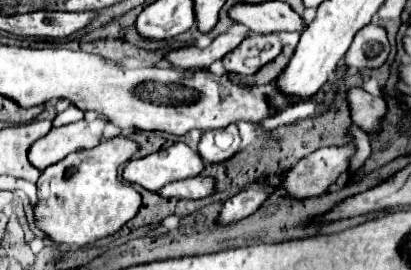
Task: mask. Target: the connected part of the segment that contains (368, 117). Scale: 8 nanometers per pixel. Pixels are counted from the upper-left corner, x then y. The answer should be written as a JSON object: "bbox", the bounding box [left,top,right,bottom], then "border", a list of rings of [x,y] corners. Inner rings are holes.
{"bbox":[348,87,386,133],"border":[[[362,87],[348,89],[348,107],[352,123],[366,133],[382,127],[382,117],[386,115],[386,103],[382,97],[366,93]]]}

